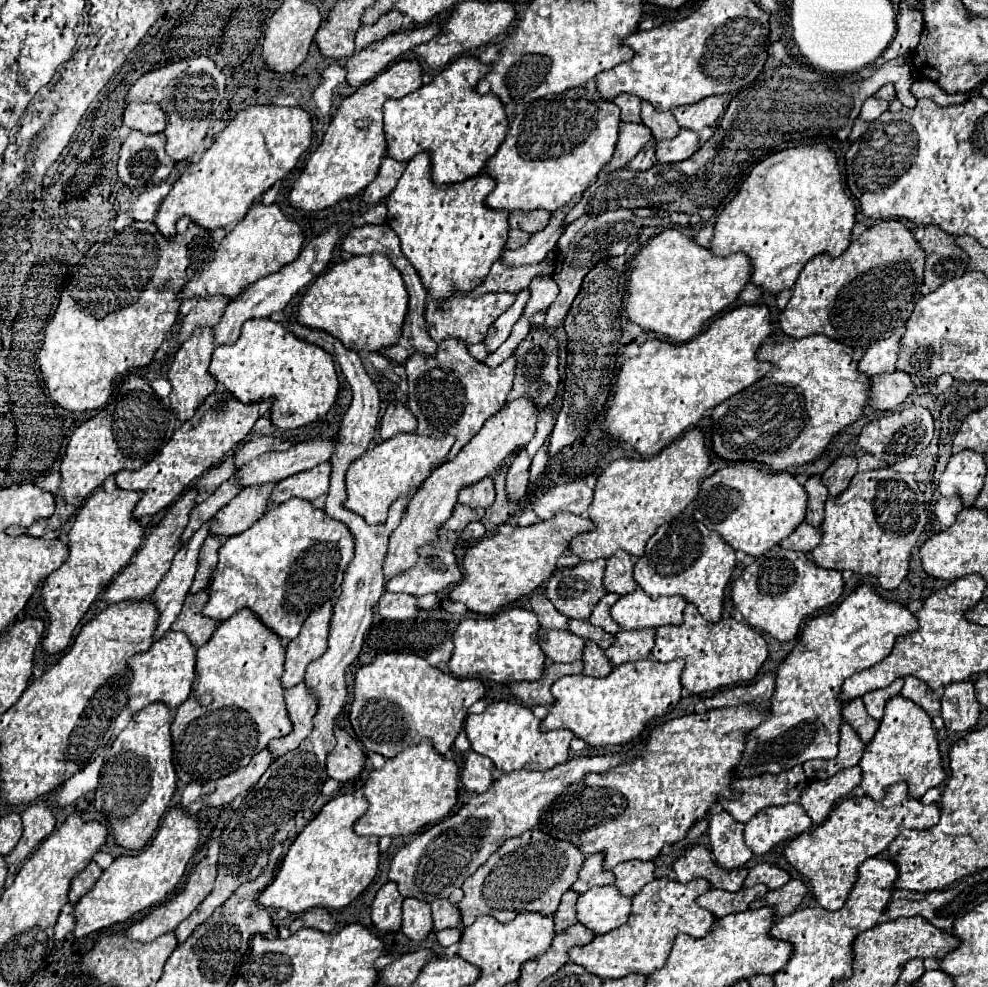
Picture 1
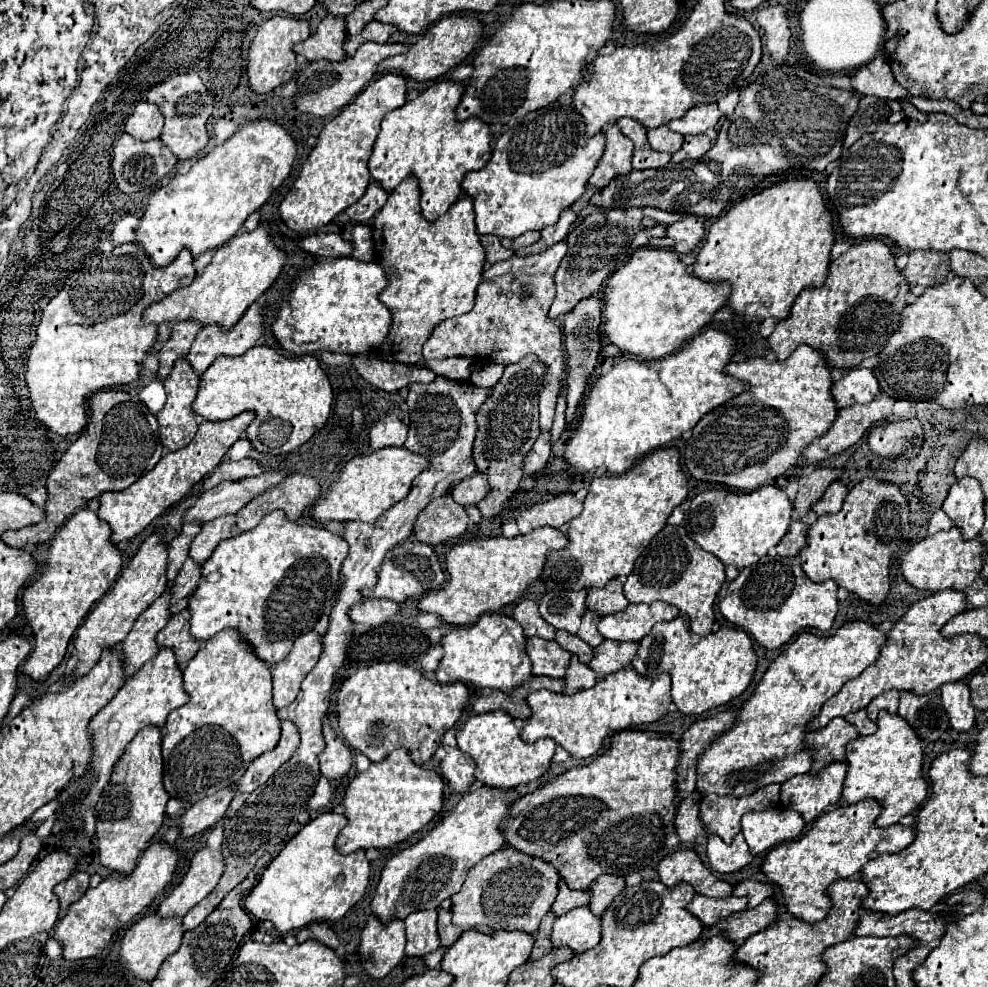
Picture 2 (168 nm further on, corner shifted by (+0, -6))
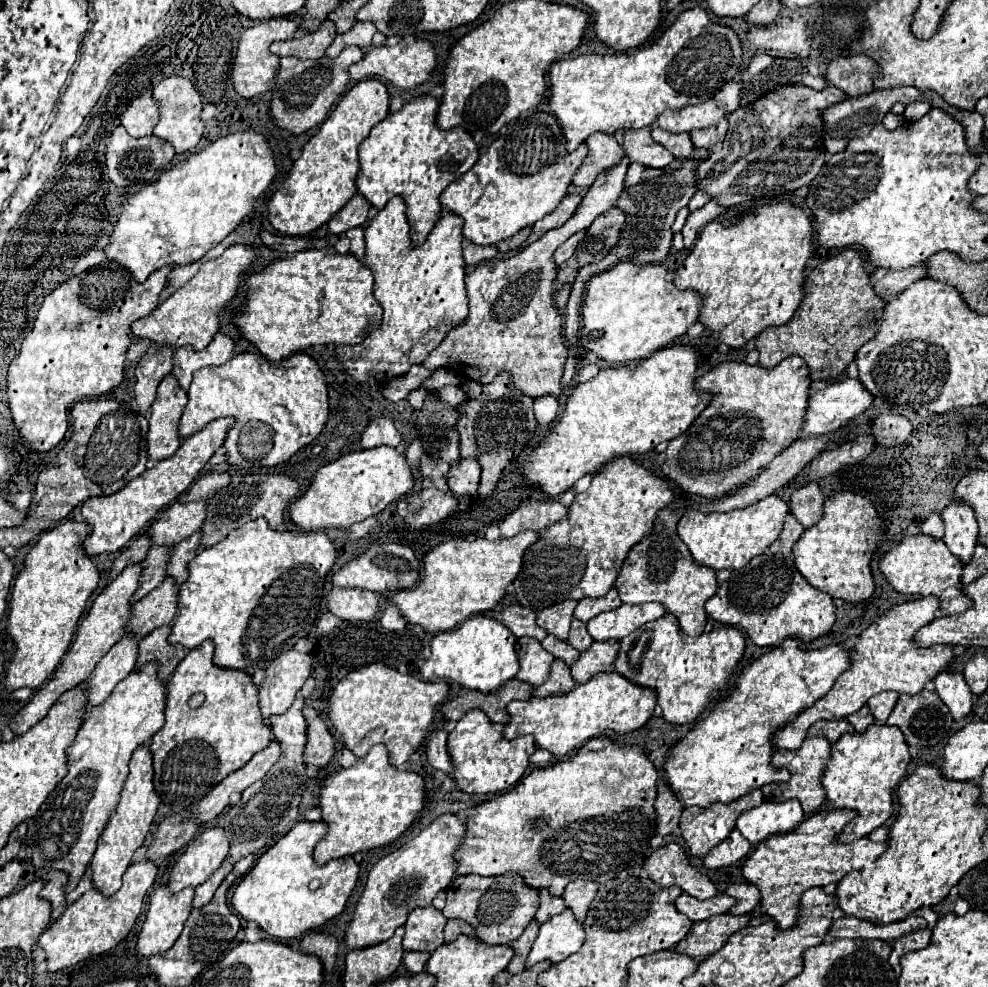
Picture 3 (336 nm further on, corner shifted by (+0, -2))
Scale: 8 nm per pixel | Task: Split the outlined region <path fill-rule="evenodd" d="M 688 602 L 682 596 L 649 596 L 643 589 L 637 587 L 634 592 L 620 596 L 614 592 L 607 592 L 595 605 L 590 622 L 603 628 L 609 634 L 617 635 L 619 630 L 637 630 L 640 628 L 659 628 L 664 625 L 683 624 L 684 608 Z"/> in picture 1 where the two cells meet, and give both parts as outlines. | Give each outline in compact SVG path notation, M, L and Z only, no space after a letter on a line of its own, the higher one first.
M637 587L634 592L620 596L611 607L611 615L622 630L657 629L664 625L683 624L687 603L682 596L654 597Z
M607 592L603 598L600 598L598 604L595 605L594 610L592 611L591 616L589 616L590 622L595 626L603 628L609 634L617 635L621 626L619 623L614 622L611 615L611 607L617 600L619 600L620 595L614 592Z

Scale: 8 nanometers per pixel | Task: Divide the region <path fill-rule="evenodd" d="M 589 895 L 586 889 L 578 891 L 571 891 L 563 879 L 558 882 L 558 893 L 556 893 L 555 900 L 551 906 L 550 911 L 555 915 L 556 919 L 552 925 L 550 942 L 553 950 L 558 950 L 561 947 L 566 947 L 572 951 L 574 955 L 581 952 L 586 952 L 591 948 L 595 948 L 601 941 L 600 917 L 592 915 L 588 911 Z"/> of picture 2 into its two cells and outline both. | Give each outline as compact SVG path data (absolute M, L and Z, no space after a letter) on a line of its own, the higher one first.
M563 879L558 882L558 893L556 893L555 900L551 906L550 911L555 917L562 916L570 910L587 906L589 895L586 889L578 891L571 891Z
M587 906L575 908L562 916L556 917L555 922L552 925L550 942L553 950L566 947L568 950L572 951L574 955L578 955L581 952L586 952L586 950L595 948L600 941L600 917L592 915L592 913L588 911Z

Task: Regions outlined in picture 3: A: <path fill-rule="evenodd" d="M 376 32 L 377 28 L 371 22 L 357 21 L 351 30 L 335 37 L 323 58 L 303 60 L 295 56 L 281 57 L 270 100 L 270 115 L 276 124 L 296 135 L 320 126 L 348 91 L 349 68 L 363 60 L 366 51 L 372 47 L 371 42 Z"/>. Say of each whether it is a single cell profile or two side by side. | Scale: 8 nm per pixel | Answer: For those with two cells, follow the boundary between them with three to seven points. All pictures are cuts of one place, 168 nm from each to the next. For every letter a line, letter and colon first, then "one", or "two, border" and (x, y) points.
A: two, border (366, 50), (359, 45), (351, 44), (347, 45), (334, 57), (326, 56)

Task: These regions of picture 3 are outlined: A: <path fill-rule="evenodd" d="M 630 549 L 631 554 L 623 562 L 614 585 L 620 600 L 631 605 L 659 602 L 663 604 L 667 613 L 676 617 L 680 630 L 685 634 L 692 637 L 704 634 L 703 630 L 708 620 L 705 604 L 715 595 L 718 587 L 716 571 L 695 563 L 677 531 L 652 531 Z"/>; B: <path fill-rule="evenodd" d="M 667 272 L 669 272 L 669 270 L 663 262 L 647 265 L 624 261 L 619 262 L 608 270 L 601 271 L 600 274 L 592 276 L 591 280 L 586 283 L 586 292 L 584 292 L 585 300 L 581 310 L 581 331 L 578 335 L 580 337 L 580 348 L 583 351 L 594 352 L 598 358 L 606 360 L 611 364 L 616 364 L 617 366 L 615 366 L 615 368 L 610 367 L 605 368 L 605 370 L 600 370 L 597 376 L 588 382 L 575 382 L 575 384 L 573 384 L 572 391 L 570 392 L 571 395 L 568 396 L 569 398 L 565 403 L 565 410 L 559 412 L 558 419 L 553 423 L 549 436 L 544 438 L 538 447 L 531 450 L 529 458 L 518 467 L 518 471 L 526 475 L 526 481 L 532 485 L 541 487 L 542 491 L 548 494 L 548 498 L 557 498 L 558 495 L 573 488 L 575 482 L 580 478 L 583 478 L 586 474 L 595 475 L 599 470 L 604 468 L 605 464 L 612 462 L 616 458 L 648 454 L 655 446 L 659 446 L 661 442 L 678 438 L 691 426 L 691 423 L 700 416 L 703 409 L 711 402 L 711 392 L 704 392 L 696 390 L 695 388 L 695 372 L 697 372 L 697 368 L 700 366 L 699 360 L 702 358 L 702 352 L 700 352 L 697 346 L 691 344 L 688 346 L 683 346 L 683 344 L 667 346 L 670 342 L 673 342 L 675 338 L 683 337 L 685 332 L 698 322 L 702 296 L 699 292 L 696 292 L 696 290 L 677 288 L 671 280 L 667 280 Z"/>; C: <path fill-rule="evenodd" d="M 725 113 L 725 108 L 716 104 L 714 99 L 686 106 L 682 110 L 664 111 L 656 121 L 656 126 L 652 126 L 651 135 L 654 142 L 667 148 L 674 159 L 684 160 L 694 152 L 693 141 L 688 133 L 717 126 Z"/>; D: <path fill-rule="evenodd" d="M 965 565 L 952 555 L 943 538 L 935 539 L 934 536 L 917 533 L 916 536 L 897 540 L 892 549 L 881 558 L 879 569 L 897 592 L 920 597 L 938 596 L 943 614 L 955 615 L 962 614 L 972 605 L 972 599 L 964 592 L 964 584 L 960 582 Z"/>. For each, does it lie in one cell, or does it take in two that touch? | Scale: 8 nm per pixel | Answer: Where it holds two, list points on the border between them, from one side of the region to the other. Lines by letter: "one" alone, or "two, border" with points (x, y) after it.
A: one
B: two, border (667, 347), (663, 346), (640, 360), (622, 362), (617, 365)
C: two, border (656, 126), (675, 133), (682, 131), (687, 133)
D: one

